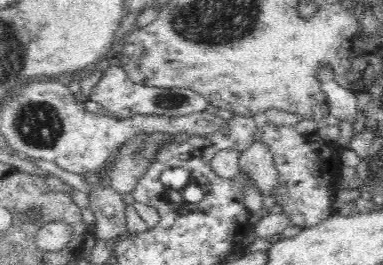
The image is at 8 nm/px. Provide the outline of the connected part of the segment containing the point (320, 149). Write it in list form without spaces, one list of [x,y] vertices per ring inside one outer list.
[[[265,121],[262,129],[262,142],[271,149],[277,171],[275,188],[267,196],[276,194],[277,204],[282,204],[283,213],[289,215],[289,226],[306,229],[321,224],[333,214],[329,197],[336,191],[335,184],[343,167],[340,163],[341,147],[337,143],[309,142],[295,127],[279,127],[269,121]]]

